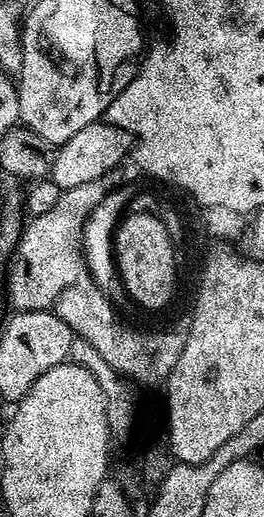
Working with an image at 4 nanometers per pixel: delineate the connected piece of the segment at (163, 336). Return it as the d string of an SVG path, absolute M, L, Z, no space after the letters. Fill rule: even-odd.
M89 278L68 286L68 290L64 290L60 298L56 298L52 310L58 315L60 322L68 324L77 339L88 341L92 350L96 350L96 354L100 354L100 358L104 358L104 362L108 362L114 372L135 385L165 385L171 370L176 366L180 350L184 350L186 345L185 335L181 331L158 332L155 336L145 336L144 333L122 324L123 317Z

